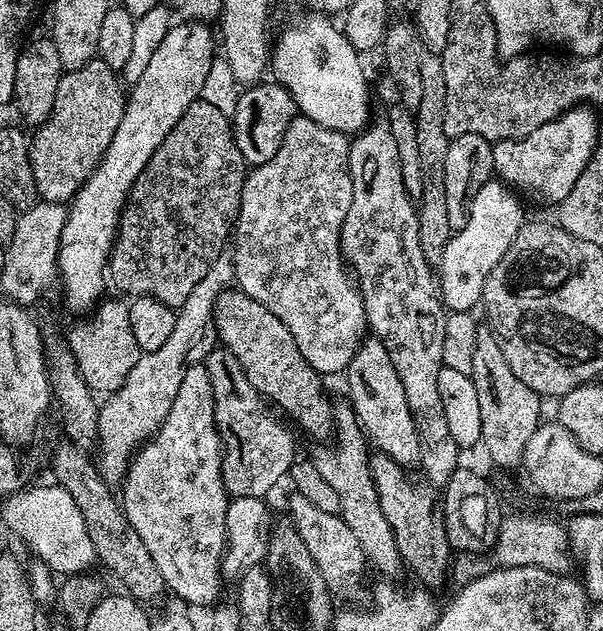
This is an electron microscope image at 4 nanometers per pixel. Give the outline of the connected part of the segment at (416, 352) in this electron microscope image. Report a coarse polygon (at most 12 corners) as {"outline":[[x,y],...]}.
{"outline":[[388,122],[349,144],[341,253],[403,381],[434,489],[463,455],[447,311]]}

